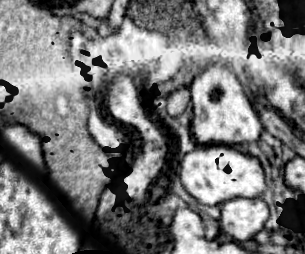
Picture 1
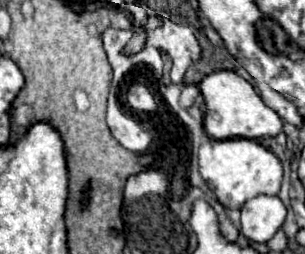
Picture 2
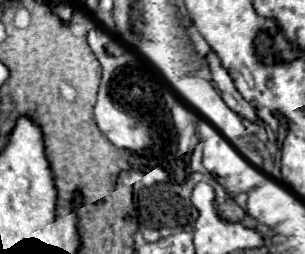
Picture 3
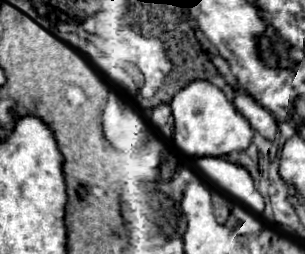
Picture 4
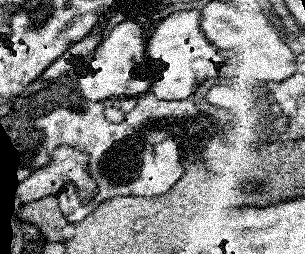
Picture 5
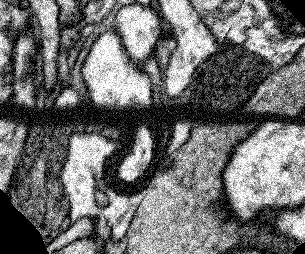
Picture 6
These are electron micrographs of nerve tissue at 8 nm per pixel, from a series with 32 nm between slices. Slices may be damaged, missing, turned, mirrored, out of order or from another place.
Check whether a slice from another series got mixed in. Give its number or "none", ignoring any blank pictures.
none

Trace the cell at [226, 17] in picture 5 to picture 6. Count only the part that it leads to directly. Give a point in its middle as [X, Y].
[139, 28]

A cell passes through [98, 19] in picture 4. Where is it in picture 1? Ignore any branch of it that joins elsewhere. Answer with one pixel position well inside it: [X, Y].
[99, 4]

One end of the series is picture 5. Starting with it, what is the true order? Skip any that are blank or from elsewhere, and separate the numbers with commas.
5, 3, 2, 4, 1, 6

